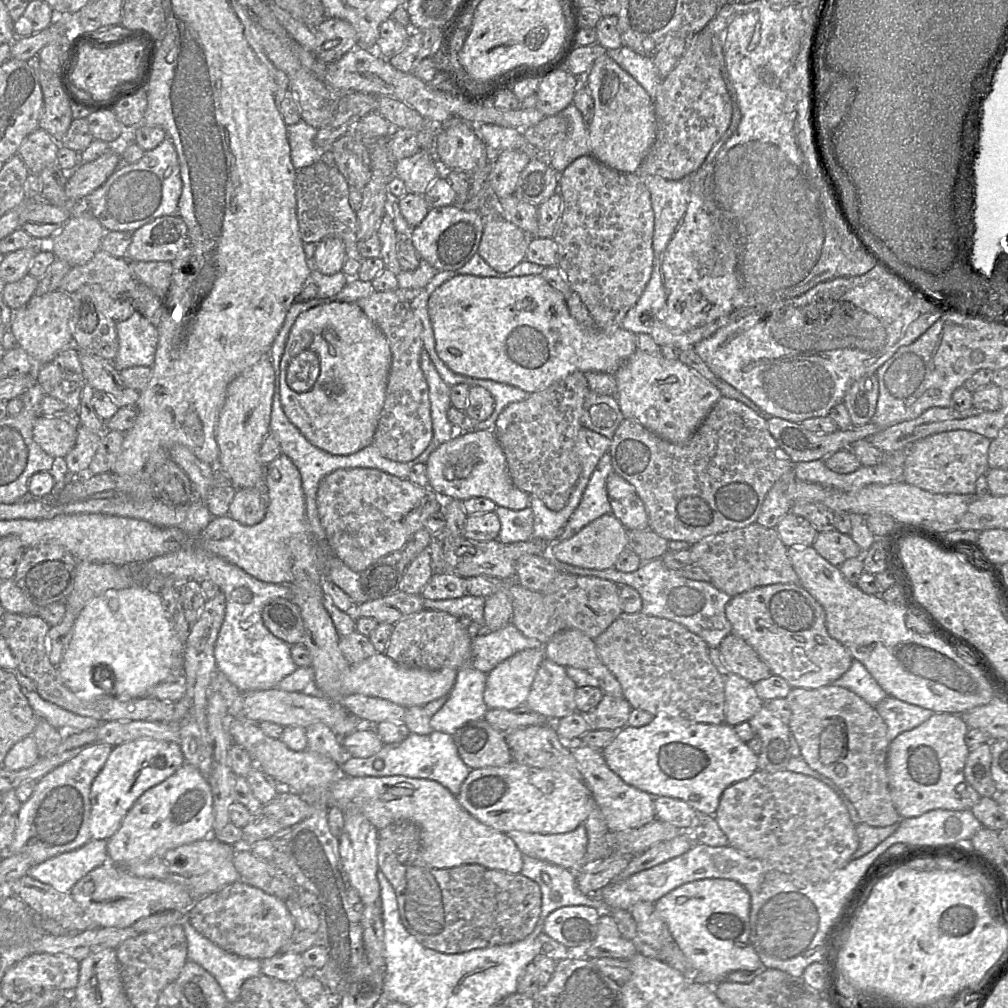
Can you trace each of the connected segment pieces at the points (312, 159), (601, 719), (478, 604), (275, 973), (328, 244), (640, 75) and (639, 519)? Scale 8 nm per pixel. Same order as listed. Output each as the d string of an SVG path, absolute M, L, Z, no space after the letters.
M301 119L296 124L287 126L291 161L296 170L321 160L324 151L314 143L317 131Z
M604 694L598 706L584 715L590 730L612 730L616 733L624 728L632 711L625 697Z
M464 595L460 598L430 600L423 599L426 610L442 611L457 618L461 616L469 617L473 622L484 626L485 599L481 596Z
M278 953L277 955L261 960L261 974L281 981L293 983L307 972L301 954Z
M327 236L316 244L314 268L324 275L333 275L342 271L346 251L342 240Z
M622 45L616 50L608 50L609 56L625 71L627 71L654 100L662 77L653 59L642 56L629 47Z
M611 473L606 480L611 514L627 530L648 528L648 516L645 506L635 488L616 473Z

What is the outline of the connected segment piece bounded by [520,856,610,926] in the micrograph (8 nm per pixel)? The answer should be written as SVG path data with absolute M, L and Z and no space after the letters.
M523 856L523 868L520 874L537 883L541 891L541 914L536 926L540 919L546 919L551 912L565 906L584 905L595 908L601 913L610 912L610 909L605 906L598 894L584 894L580 891L577 885L576 872L573 870L529 856Z

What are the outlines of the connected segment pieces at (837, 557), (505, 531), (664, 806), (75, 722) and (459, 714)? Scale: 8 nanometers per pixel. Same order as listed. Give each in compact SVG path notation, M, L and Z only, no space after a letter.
M837 530L819 532L812 547L825 560L837 567L847 559L862 557L863 554L849 534Z
M497 506L494 512L501 524L497 538L501 543L507 545L532 538L534 515L530 506L519 511Z
M667 796L654 798L654 810L656 818L683 831L690 831L697 817L697 812L686 802Z
M21 687L21 689L36 716L47 720L52 726L62 732L82 731L99 724L99 721L92 717L73 713L43 699L37 691L29 691L24 687Z
M470 664L461 667L448 699L430 718L431 728L452 735L468 722L483 719L489 710L483 698L486 678Z

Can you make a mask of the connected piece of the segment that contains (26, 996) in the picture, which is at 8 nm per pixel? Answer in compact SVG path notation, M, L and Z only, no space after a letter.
M32 953L5 972L1 992L8 1003L24 1005L48 989L72 992L78 983L79 972L80 962L66 954Z

